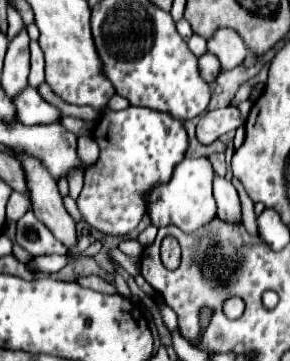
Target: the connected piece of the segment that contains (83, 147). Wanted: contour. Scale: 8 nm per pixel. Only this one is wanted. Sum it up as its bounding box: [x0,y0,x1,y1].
[77,140,99,164]

